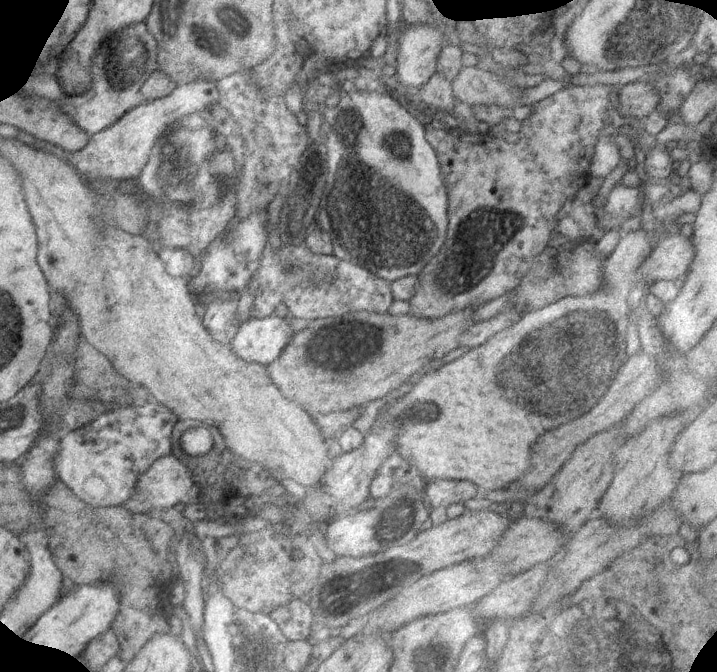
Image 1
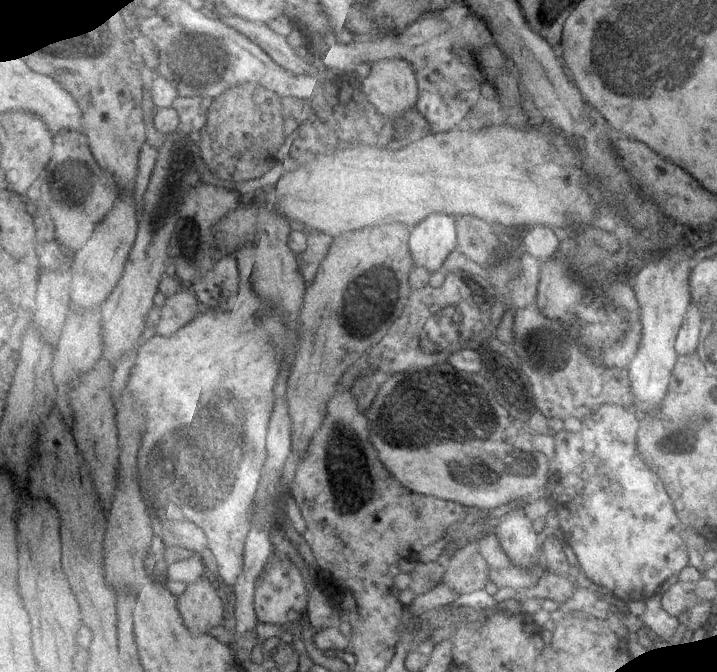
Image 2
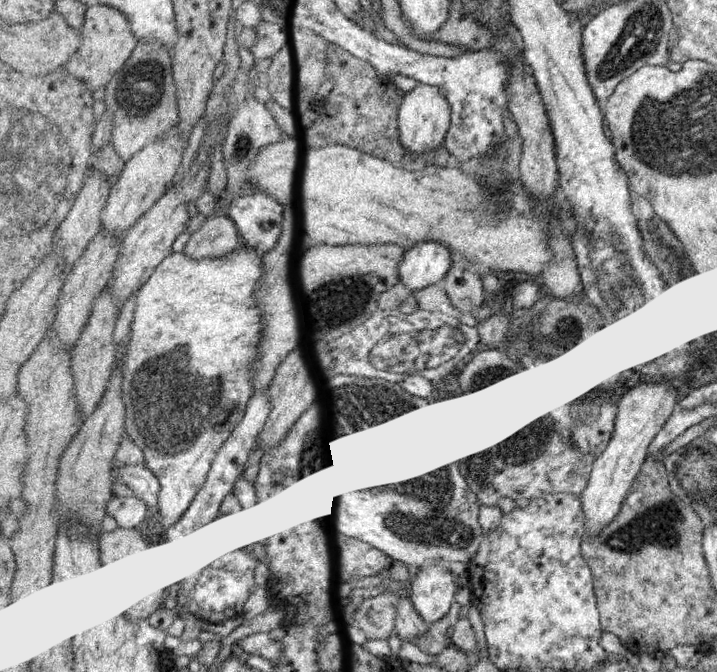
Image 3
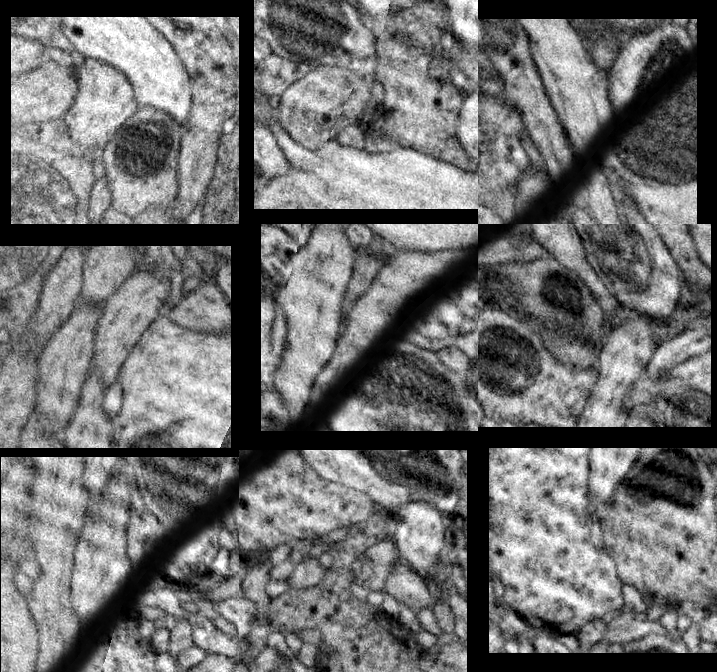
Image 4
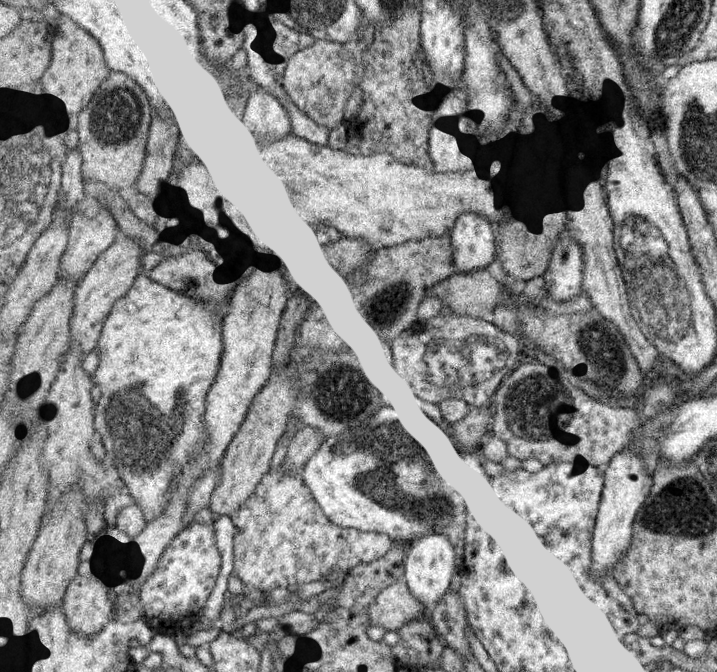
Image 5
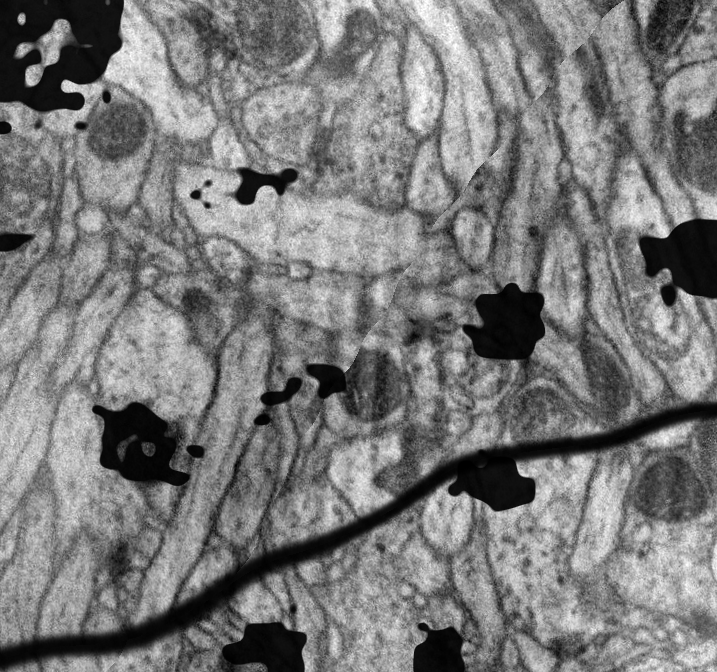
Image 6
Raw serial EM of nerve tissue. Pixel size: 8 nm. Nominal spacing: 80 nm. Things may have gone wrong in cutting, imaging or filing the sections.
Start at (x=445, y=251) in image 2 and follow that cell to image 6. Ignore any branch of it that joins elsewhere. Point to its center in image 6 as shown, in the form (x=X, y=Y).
(x=475, y=236)

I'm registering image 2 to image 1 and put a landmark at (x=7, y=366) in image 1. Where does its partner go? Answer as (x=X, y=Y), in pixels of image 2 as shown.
(x=588, y=45)

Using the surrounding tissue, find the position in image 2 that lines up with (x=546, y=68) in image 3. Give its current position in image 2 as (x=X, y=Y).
(x=492, y=20)

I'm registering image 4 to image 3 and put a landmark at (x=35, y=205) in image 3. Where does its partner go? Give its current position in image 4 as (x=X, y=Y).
(x=22, y=257)

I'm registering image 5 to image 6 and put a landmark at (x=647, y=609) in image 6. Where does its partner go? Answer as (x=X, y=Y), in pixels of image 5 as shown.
(x=662, y=619)

